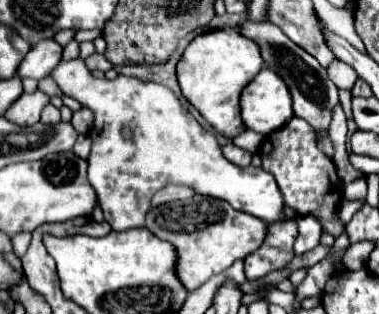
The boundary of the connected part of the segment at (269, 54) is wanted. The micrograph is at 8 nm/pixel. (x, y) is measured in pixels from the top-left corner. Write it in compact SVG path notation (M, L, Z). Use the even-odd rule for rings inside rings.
M244 19L242 25L240 25L240 31L260 45L266 67L272 69L272 71L276 69L276 73L286 81L286 85L288 85L288 89L292 93L292 101L294 101L294 115L302 117L302 119L306 119L310 123L310 127L312 127L312 131L316 135L318 149L326 157L332 159L334 147L332 147L332 141L328 137L328 127L330 127L330 121L332 121L332 109L338 105L338 87L330 81L326 69L310 53L300 49L296 43L292 43L280 31L280 27L276 27L270 21L252 23L252 21ZM320 133L324 133L324 137L320 137Z

